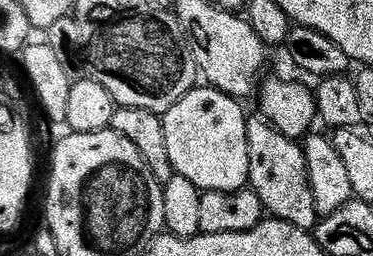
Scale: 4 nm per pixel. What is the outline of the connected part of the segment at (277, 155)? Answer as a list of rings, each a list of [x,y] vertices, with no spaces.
[[[260,116],[250,117],[247,121],[247,148],[249,186],[260,196],[266,211],[287,224],[295,224],[295,228],[312,231],[319,221],[319,215],[315,208],[315,196],[311,196],[304,149]]]

